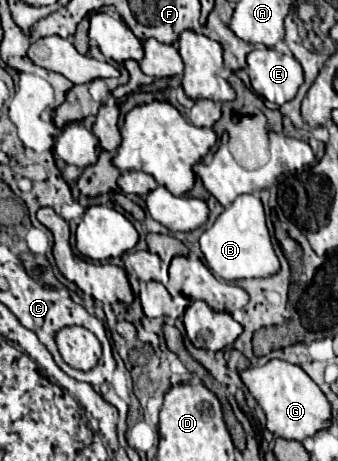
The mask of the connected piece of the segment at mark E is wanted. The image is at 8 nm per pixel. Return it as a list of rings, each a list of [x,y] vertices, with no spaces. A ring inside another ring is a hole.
[[[254,48],[248,54],[248,76],[254,92],[278,106],[292,100],[304,82],[300,62],[274,48]]]

